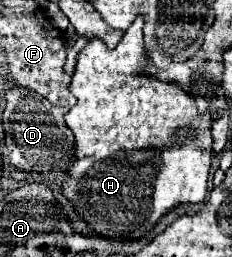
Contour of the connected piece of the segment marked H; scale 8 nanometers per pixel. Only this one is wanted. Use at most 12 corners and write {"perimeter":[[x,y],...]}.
{"perimeter":[[138,16],[84,46],[60,190],[92,234],[140,240],[202,202],[210,114],[138,74]]}

